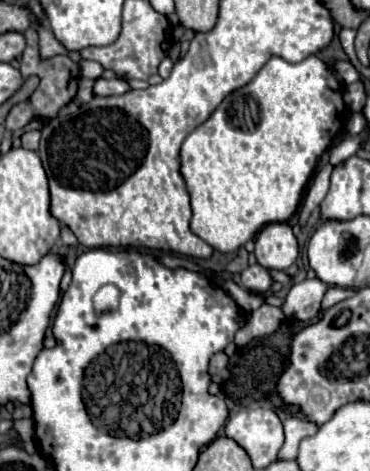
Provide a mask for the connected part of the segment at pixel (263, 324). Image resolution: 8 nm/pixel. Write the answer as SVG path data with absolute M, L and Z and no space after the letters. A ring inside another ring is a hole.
M261 305L257 311L251 313L249 323L239 329L234 336L234 343L238 347L247 345L253 337L265 337L277 331L281 321L285 319L285 313L281 307L271 307L271 305Z

